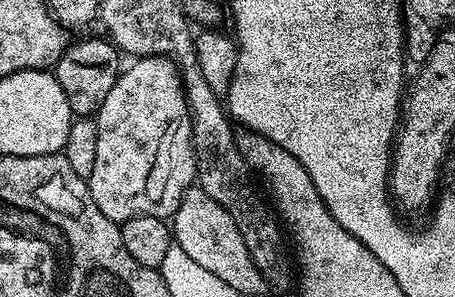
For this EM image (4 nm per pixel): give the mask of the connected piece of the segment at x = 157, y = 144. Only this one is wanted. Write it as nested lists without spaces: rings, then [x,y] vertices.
[[[142,57],[133,60],[131,64],[129,69],[127,66],[117,77],[114,87],[110,87],[110,95],[106,95],[102,107],[94,115],[98,127],[98,151],[94,155],[94,171],[90,171],[90,175],[86,179],[90,195],[94,199],[94,203],[98,203],[98,211],[102,211],[102,215],[106,215],[106,219],[117,223],[129,221],[138,215],[171,218],[172,214],[176,212],[182,195],[187,189],[193,188],[196,181],[196,156],[192,146],[192,115],[188,112],[188,100],[184,97],[182,78],[175,60],[166,57]]]

